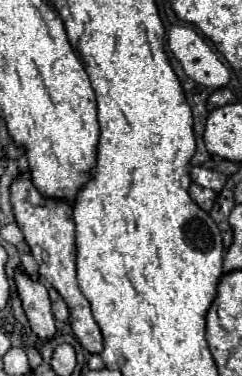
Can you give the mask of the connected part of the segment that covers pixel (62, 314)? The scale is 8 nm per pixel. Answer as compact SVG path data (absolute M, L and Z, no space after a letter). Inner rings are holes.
M47 285L47 291L49 291L49 299L53 303L53 315L55 315L55 319L57 321L67 321L69 319L69 309L67 309L63 297L51 285Z

